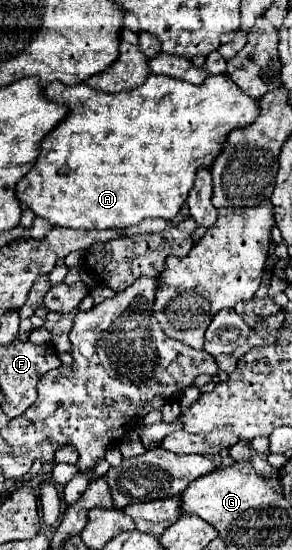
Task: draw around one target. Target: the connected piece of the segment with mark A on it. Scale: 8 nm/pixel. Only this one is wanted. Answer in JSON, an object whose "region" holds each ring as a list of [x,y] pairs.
{"region":[[[150,74],[148,80],[134,88],[134,90],[126,90],[126,92],[118,92],[118,94],[106,94],[102,90],[94,90],[86,84],[76,84],[76,86],[64,86],[64,84],[50,84],[46,90],[46,96],[62,106],[68,106],[68,118],[58,124],[44,140],[42,140],[42,148],[40,148],[40,156],[34,164],[34,168],[16,184],[16,196],[20,202],[28,204],[32,208],[32,212],[36,216],[46,218],[52,226],[64,226],[64,228],[82,228],[82,230],[90,230],[90,228],[126,228],[132,224],[138,224],[146,218],[164,218],[164,220],[172,220],[180,208],[184,206],[188,192],[194,186],[194,178],[196,178],[196,170],[198,168],[210,168],[214,164],[214,160],[218,158],[218,154],[224,150],[226,146],[226,138],[232,130],[236,128],[244,128],[248,124],[252,124],[260,112],[260,104],[258,100],[246,96],[244,92],[240,92],[240,88],[226,76],[226,74],[218,74],[218,76],[208,76],[204,84],[194,86],[190,82],[182,82],[178,78],[172,76],[164,76],[164,74]]]}

